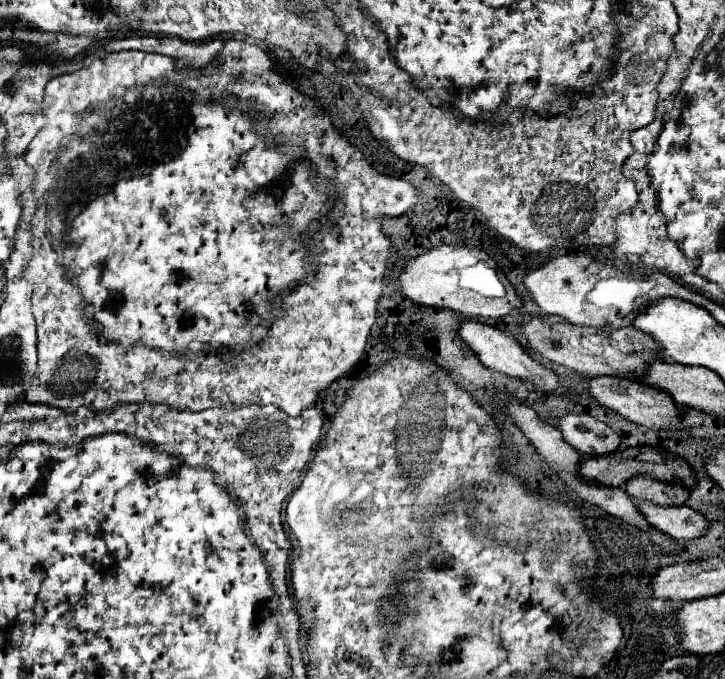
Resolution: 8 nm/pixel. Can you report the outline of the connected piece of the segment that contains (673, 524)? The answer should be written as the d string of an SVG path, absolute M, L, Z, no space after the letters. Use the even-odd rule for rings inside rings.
M639 501L637 507L641 509L641 513L647 517L647 521L653 527L657 527L659 531L663 531L679 541L697 539L709 531L709 521L701 513L689 509L687 505L659 507L649 501Z

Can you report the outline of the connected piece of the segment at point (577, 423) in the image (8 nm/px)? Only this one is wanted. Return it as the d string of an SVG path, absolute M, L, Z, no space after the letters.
M567 415L561 419L559 429L581 455L603 457L619 449L619 435L605 423L591 415Z

